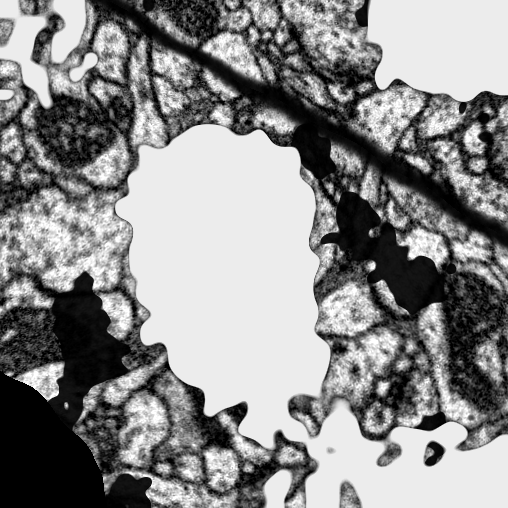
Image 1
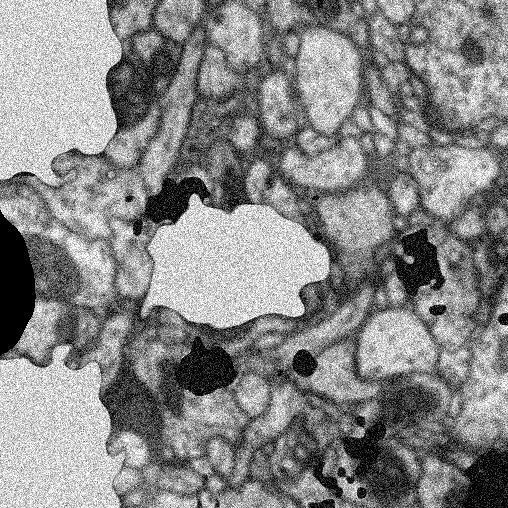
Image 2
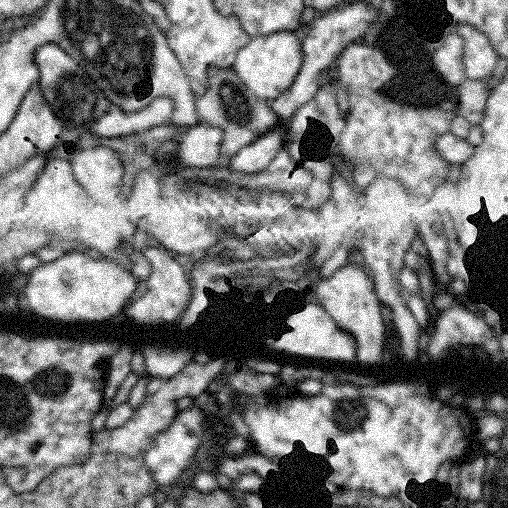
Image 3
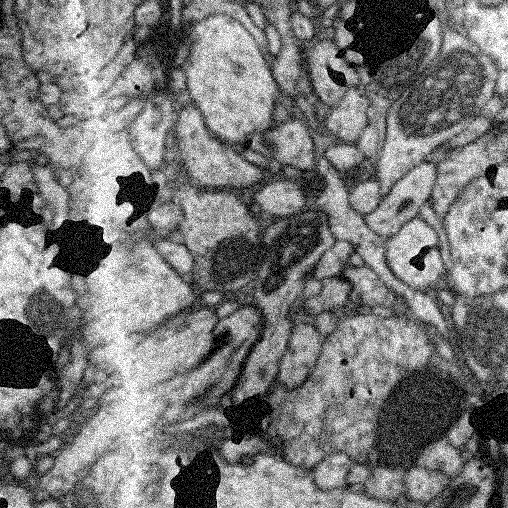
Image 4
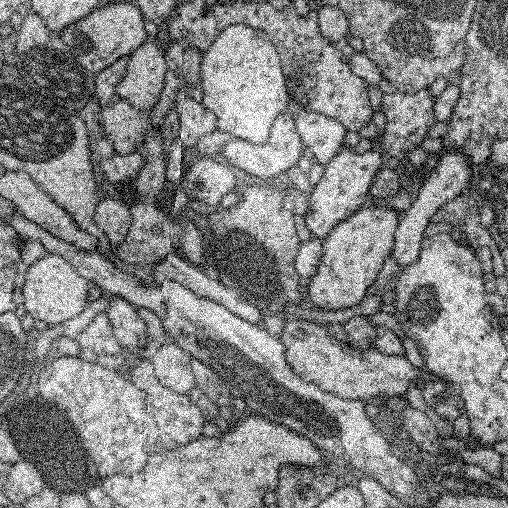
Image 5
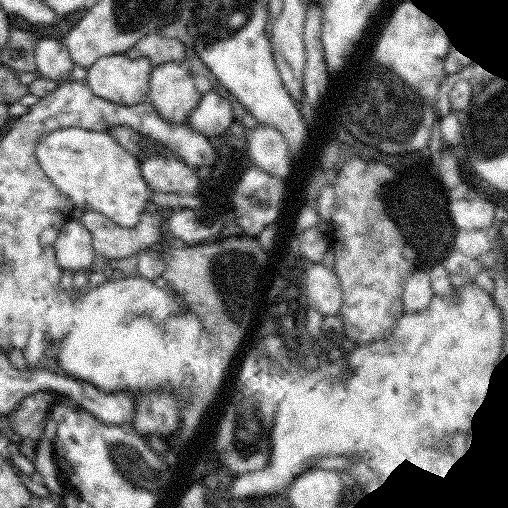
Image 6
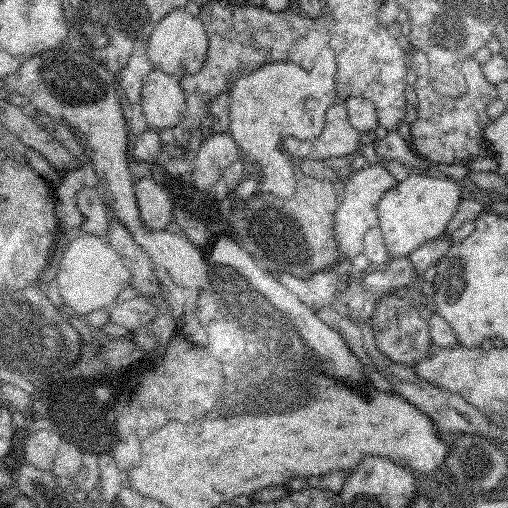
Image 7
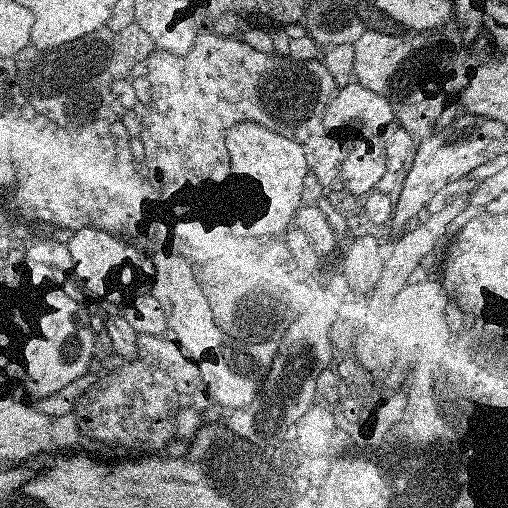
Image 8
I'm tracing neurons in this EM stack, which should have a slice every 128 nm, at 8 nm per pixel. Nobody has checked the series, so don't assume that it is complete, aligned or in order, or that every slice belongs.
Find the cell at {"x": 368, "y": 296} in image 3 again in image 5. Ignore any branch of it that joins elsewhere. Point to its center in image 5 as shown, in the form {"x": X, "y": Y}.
{"x": 311, "y": 352}

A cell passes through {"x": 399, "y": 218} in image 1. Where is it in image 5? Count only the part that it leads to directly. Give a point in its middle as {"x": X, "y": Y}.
{"x": 308, "y": 261}

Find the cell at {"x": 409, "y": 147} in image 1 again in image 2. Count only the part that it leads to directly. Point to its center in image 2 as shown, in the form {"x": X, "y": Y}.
{"x": 498, "y": 220}

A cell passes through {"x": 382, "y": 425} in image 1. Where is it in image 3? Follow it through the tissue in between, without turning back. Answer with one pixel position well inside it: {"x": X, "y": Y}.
{"x": 385, "y": 252}

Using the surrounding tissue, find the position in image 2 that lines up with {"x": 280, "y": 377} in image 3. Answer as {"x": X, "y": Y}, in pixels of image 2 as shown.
{"x": 480, "y": 281}

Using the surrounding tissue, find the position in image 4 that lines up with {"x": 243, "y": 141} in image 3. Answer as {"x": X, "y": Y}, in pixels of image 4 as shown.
{"x": 363, "y": 224}

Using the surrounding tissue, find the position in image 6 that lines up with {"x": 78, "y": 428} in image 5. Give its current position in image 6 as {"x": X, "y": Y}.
{"x": 394, "y": 222}

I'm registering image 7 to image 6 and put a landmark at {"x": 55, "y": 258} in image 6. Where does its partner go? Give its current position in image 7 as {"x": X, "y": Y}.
{"x": 382, "y": 114}

